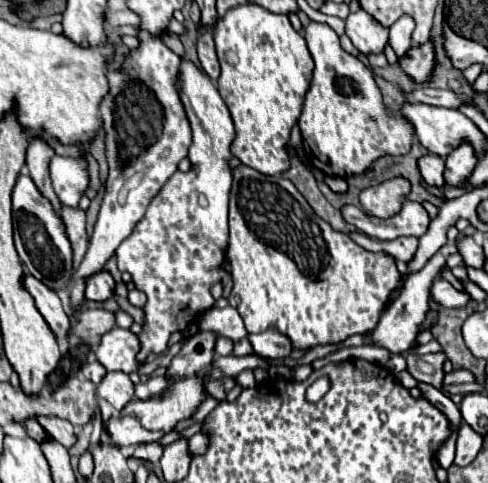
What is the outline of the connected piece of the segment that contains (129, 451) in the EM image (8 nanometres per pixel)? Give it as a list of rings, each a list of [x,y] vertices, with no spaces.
[[[146,443],[146,445],[134,445],[134,447],[124,447],[122,453],[126,457],[134,457],[134,459],[142,459],[142,461],[148,461],[152,465],[158,463],[160,455],[162,455],[162,445],[158,443]]]

